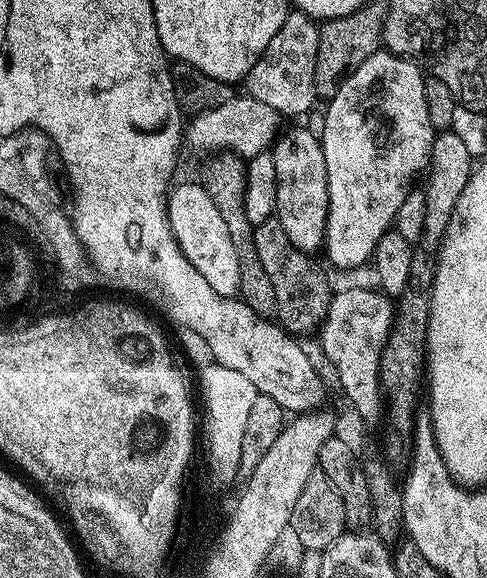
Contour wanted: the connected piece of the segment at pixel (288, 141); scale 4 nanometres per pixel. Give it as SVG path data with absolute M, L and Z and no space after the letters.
M293 128L272 145L277 179L277 211L275 218L287 230L287 238L300 252L320 253L325 242L329 213L327 164L323 162L321 141L316 131Z

